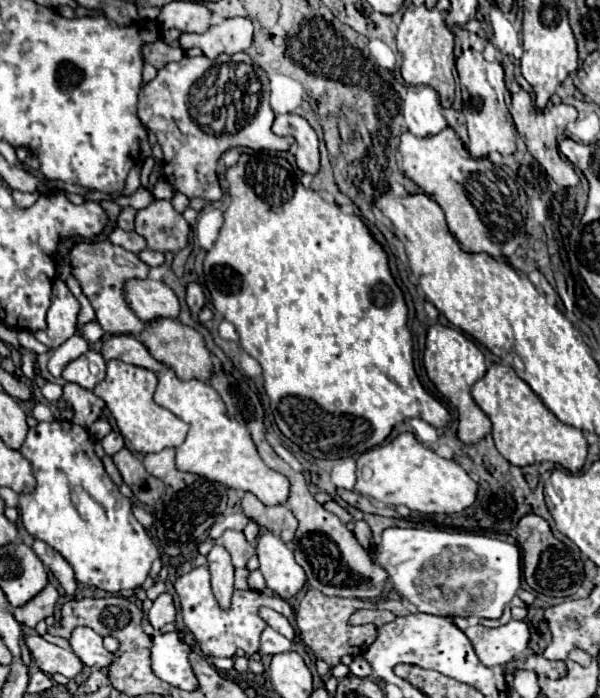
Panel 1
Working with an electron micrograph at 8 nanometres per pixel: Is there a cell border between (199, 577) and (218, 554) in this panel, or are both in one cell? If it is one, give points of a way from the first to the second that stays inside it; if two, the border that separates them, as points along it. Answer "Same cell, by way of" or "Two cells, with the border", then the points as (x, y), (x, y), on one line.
Two cells, with the border (207, 566), (211, 574), (211, 587), (214, 596), (223, 609), (228, 609), (231, 606), (231, 599), (235, 589)

